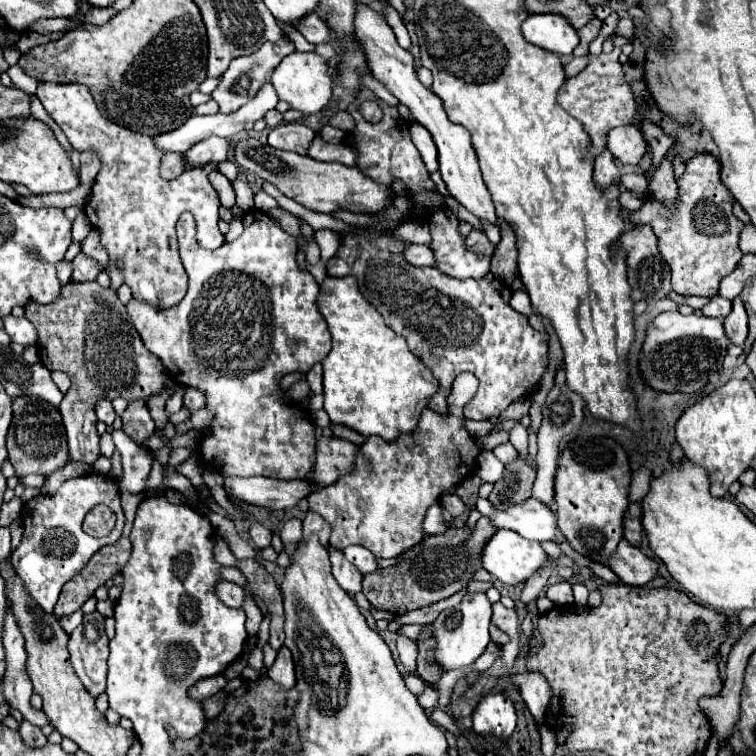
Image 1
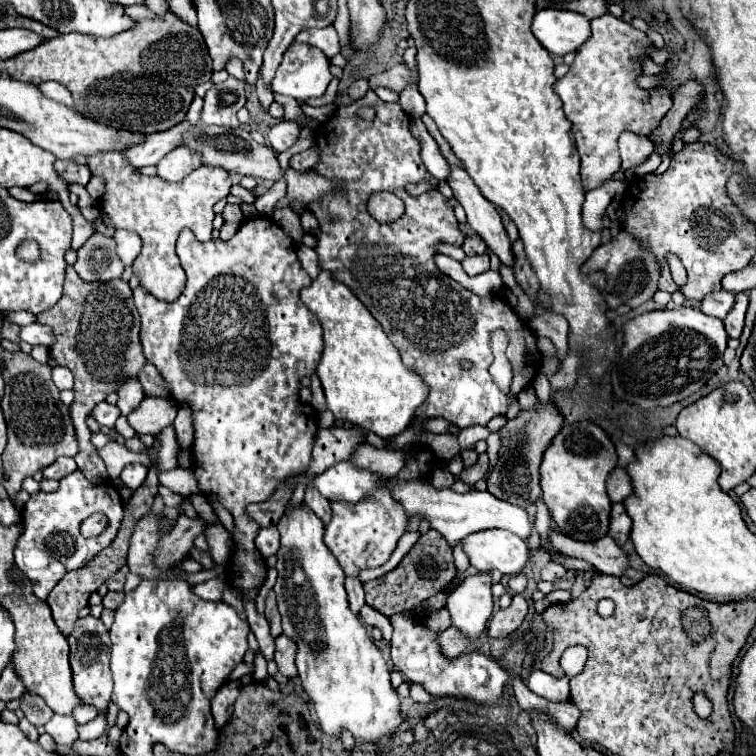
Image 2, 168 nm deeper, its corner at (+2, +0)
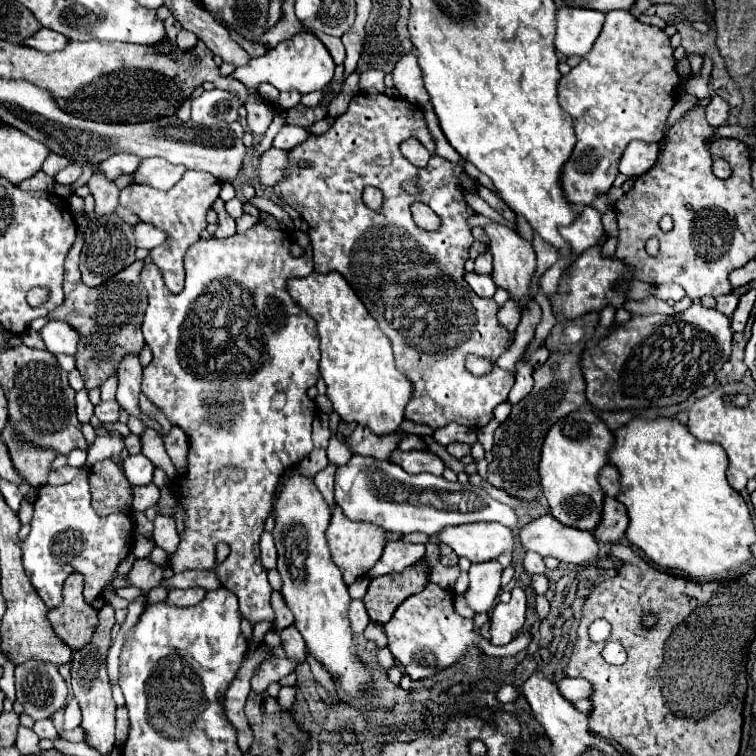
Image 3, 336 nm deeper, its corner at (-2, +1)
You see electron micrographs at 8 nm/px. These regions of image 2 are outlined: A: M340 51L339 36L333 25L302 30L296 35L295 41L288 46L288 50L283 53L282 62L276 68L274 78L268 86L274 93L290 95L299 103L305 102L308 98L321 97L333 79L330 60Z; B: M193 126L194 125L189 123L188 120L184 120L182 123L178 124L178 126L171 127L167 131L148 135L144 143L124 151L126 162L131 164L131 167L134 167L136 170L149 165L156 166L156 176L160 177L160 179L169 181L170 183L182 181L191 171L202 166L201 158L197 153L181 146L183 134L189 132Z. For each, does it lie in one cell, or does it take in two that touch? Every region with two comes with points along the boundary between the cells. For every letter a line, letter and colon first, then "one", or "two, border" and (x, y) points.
A: two, border (295, 41), (298, 40), (312, 44), (329, 60)
B: two, border (180, 146), (170, 150), (154, 165)

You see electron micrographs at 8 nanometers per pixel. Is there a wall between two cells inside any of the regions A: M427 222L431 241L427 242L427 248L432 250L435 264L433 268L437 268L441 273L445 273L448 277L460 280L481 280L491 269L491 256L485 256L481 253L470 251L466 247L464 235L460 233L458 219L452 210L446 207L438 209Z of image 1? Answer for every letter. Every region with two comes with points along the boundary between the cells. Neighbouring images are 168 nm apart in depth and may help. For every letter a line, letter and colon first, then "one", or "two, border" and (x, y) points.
A: one

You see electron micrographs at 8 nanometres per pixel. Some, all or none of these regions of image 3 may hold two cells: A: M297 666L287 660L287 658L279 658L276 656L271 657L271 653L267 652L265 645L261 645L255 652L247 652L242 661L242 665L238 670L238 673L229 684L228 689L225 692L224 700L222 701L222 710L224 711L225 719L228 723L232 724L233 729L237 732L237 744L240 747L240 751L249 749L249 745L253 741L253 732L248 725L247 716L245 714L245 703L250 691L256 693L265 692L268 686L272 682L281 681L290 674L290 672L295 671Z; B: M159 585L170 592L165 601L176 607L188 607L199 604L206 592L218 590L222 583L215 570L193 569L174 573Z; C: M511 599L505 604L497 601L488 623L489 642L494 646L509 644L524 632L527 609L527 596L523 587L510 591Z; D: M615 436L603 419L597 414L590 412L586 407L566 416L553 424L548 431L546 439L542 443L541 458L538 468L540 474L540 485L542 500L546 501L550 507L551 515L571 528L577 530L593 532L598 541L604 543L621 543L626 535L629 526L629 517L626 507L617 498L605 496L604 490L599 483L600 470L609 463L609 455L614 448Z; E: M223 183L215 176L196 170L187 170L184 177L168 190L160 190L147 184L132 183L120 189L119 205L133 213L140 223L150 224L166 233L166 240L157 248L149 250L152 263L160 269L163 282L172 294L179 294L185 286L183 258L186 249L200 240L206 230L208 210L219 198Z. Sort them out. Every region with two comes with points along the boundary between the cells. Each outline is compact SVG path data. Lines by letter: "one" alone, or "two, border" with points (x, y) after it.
A: two, border (270, 657), (251, 675), (251, 690)
B: two, border (208, 590), (204, 587), (193, 586), (176, 588), (170, 592)
C: one
D: two, border (605, 496), (602, 501), (601, 518), (598, 525), (592, 531)
E: one

